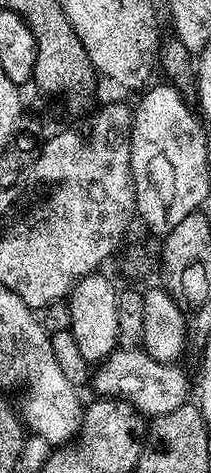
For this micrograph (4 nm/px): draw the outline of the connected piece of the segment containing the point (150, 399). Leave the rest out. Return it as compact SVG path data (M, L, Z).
M118 347L92 370L91 389L94 389L97 397L115 397L119 401L131 403L146 418L152 419L167 415L167 411L175 411L175 407L183 407L190 400L189 377L181 367L177 363L159 363L140 347Z

